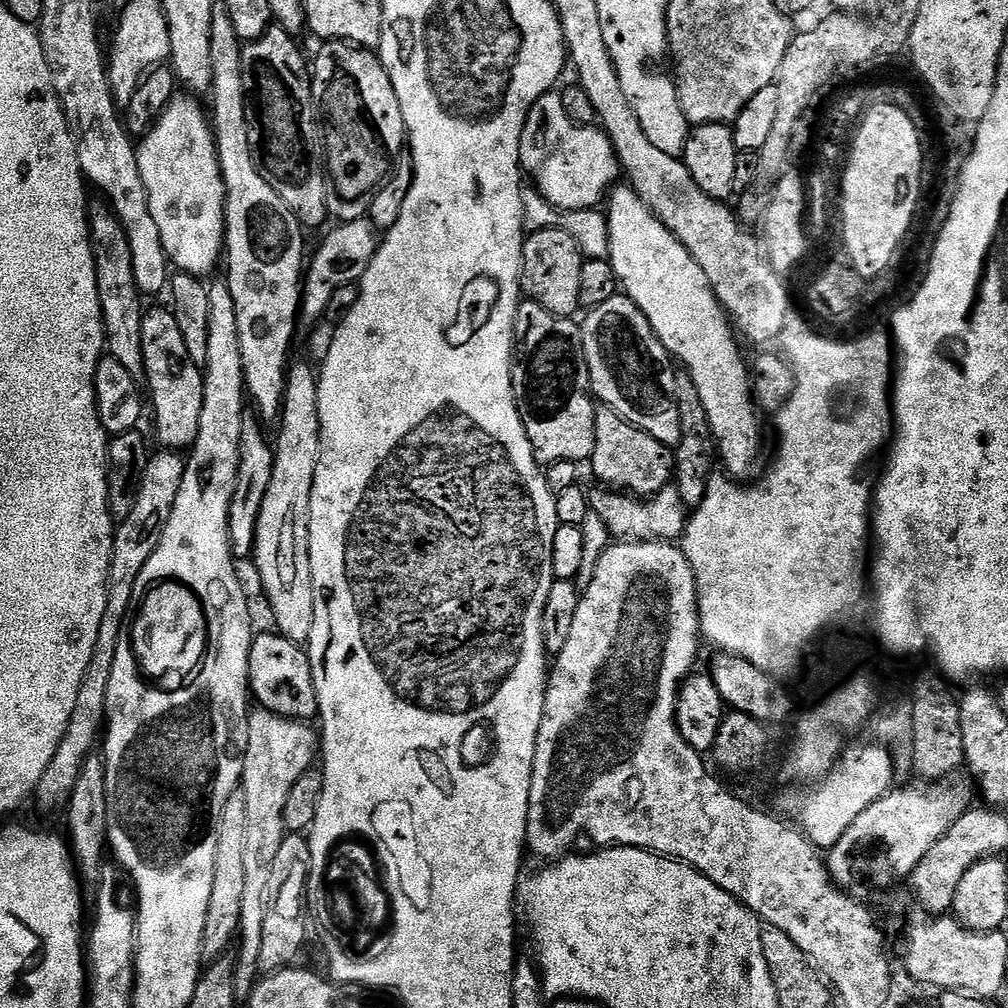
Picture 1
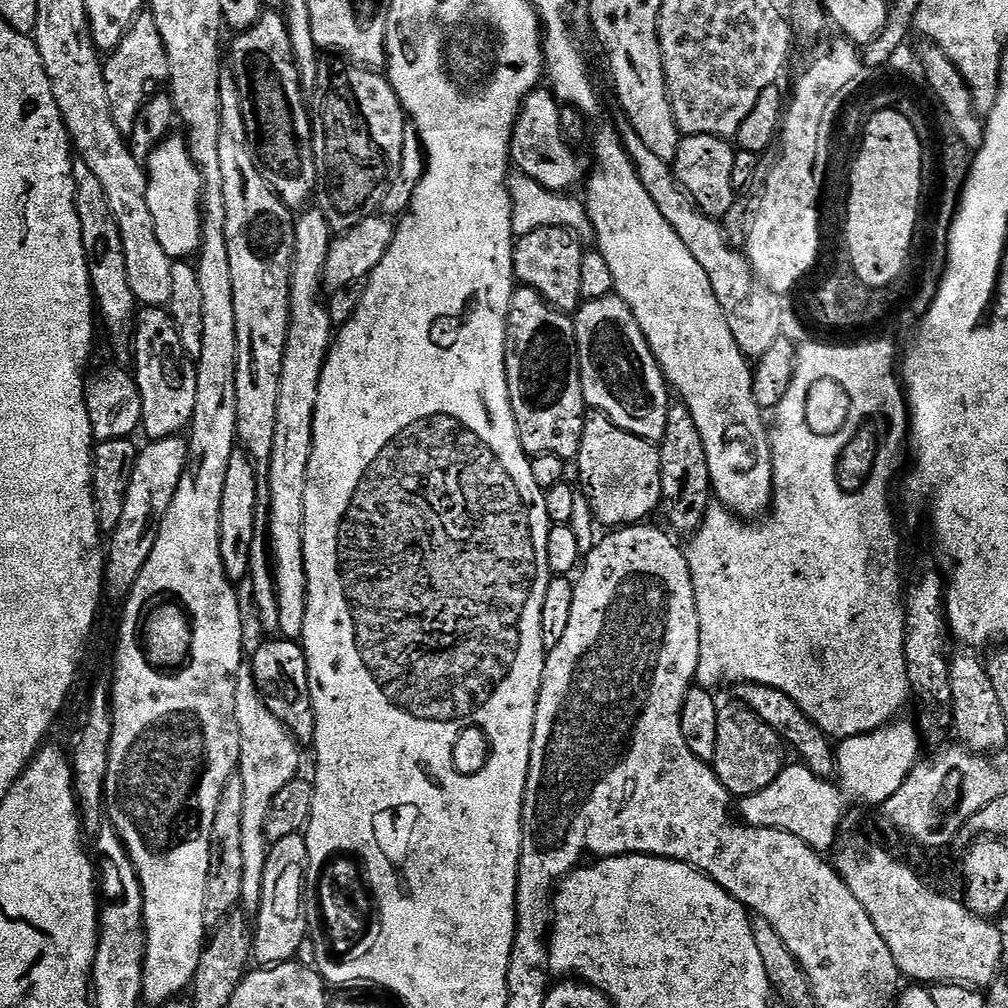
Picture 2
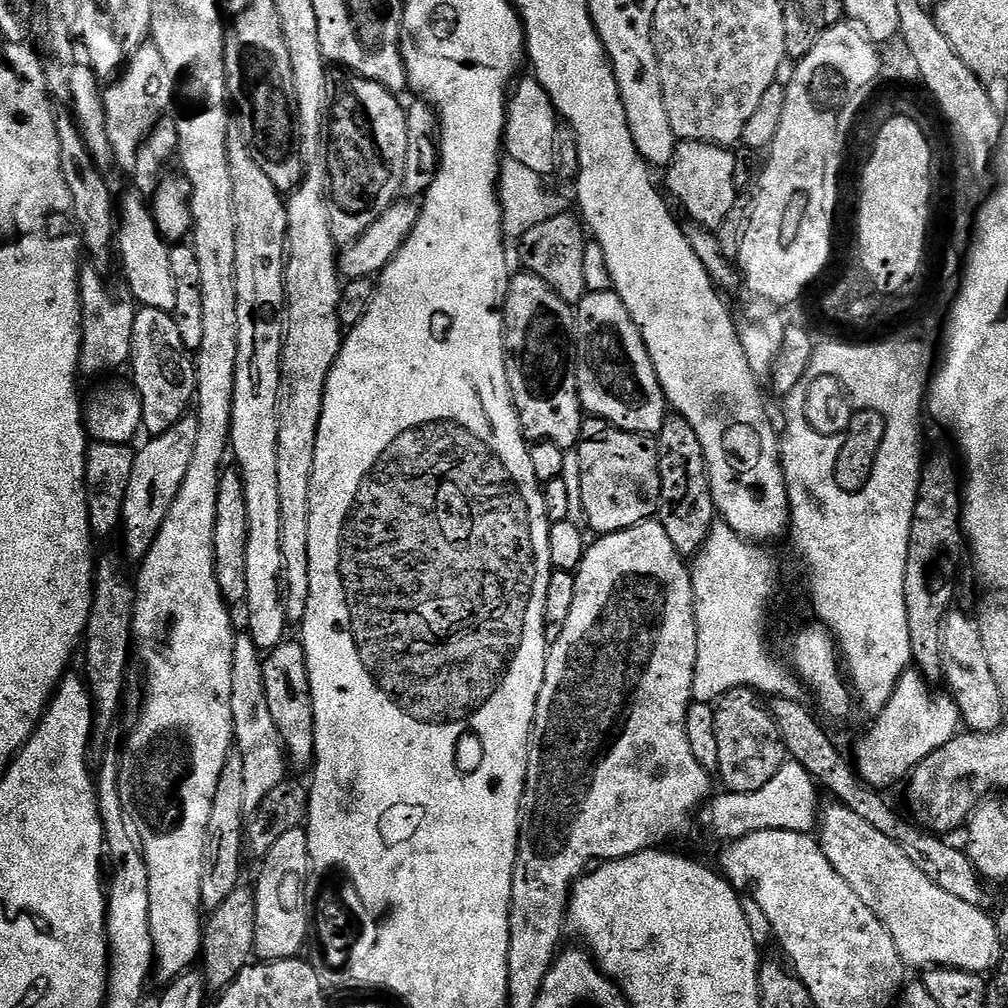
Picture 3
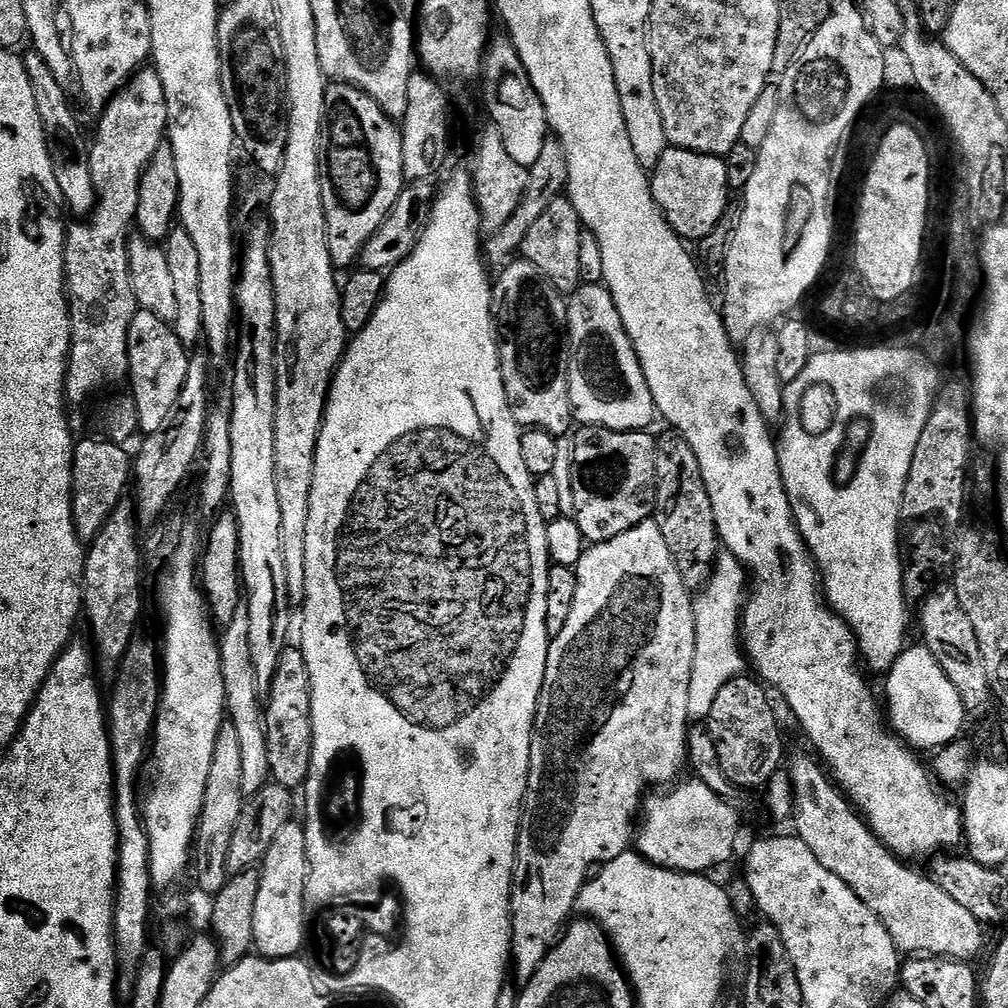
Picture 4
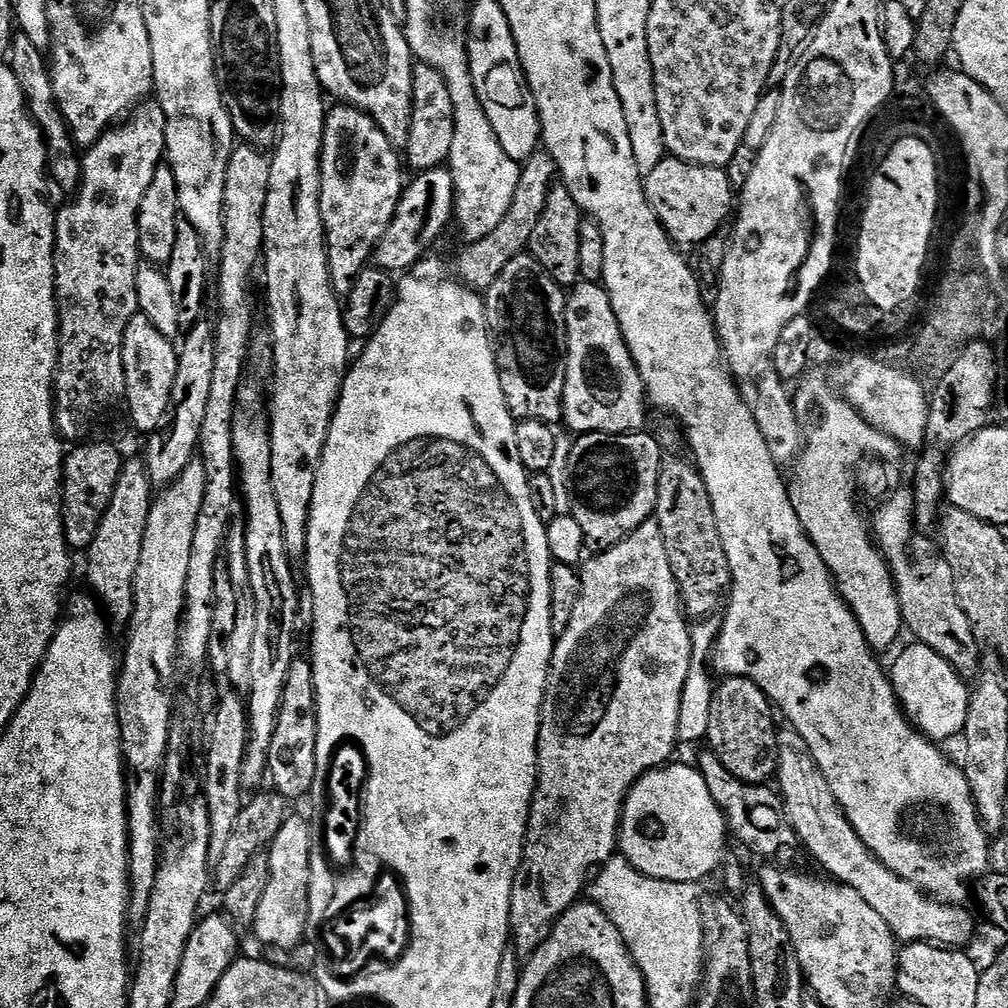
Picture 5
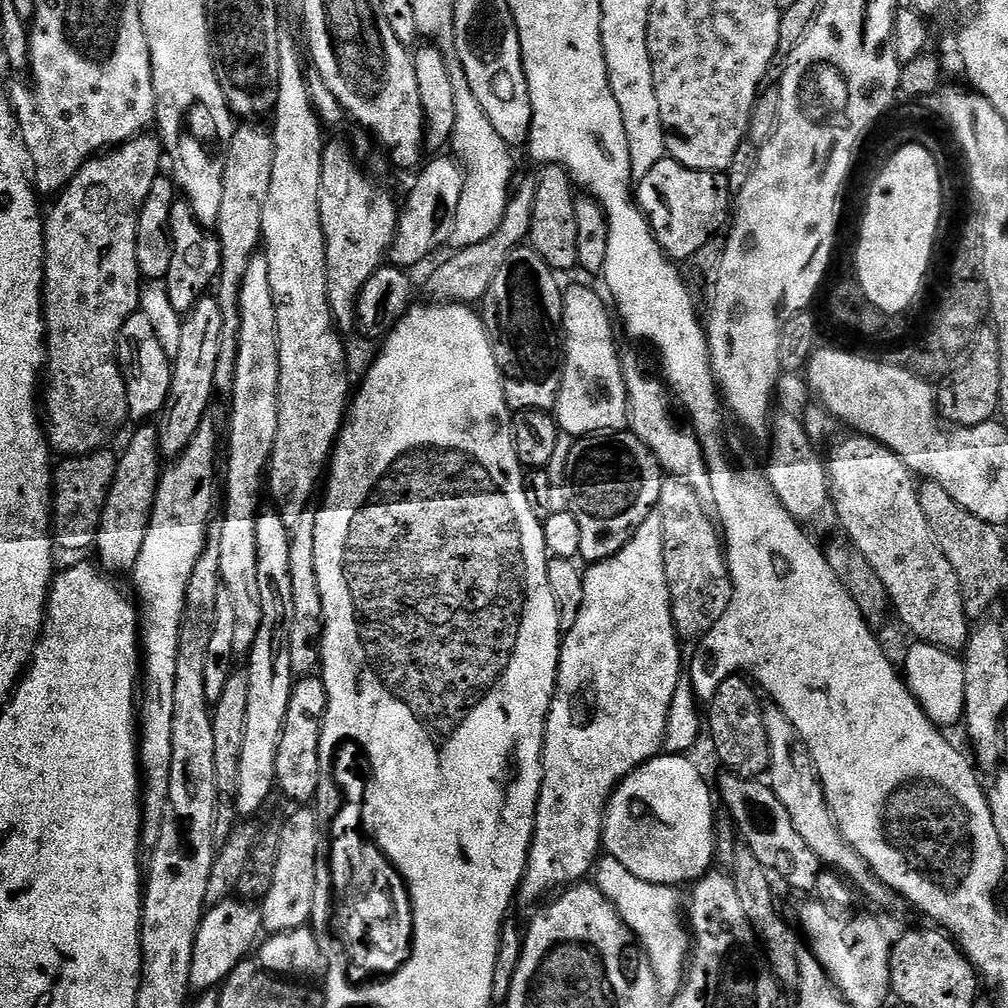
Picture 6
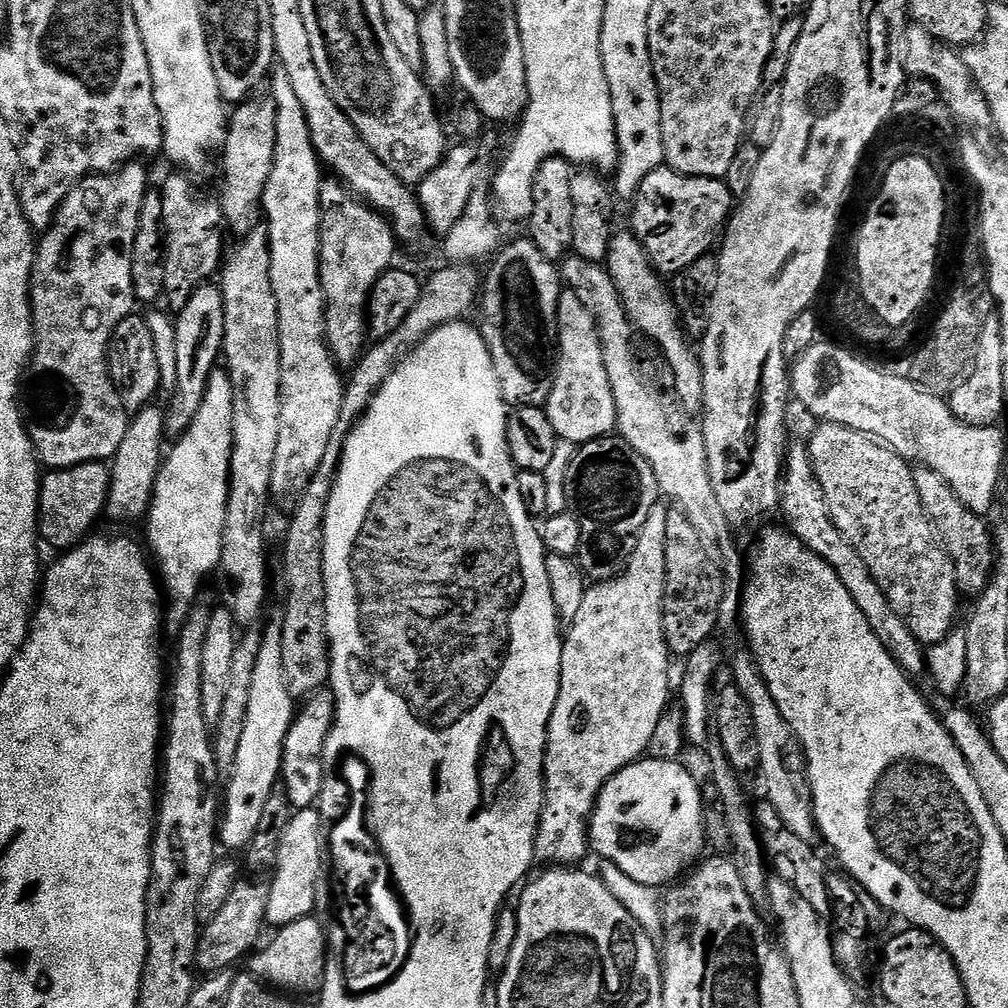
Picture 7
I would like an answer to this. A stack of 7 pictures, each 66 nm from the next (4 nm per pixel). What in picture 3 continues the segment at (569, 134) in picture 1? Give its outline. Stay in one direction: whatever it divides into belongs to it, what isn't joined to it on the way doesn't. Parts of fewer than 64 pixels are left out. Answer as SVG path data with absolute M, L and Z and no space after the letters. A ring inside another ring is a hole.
M535 78L523 80L521 79L511 89L508 96L508 120L504 123L502 148L507 159L522 162L526 170L534 170L541 178L544 178L547 177L547 172L554 168L554 161L557 159L554 138L558 113L552 104L552 99L548 97L546 90Z

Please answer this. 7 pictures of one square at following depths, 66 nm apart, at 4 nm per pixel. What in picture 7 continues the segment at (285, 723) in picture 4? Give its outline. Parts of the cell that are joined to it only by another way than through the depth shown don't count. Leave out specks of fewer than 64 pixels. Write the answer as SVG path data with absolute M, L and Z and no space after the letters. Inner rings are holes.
M325 686L312 695L303 697L304 704L295 709L290 730L286 730L286 742L282 746L280 780L290 798L293 809L311 808L320 799L324 777L324 747L336 720L336 699L331 687Z

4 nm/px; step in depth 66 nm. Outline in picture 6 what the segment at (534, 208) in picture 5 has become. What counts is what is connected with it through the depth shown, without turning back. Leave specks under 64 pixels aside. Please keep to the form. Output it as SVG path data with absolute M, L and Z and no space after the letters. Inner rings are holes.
M536 180L519 181L518 187L509 195L506 214L502 218L502 226L486 238L486 242L478 242L478 246L457 248L449 260L444 260L428 276L428 292L433 301L449 304L467 304L469 306L483 301L490 290L490 282L494 282L494 274L502 270L502 262L510 258L514 249L521 247L530 234L530 222L534 214L534 200L536 198Z

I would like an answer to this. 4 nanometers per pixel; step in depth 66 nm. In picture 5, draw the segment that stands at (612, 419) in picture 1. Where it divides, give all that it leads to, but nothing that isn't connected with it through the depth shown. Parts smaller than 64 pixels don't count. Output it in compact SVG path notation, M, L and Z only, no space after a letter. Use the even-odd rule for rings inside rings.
M647 431L639 432L585 432L577 435L572 441L572 449L570 450L569 468L568 468L568 484L569 490L572 492L572 509L570 514L578 522L578 526L582 526L582 534L584 535L584 547L589 553L595 554L604 552L607 548L613 548L618 542L622 542L634 530L638 530L638 526L642 526L647 520L653 519L656 503L658 502L658 474L660 473L660 462L662 453L660 453L660 444L652 436L647 436Z

